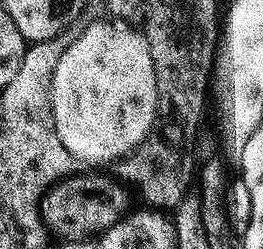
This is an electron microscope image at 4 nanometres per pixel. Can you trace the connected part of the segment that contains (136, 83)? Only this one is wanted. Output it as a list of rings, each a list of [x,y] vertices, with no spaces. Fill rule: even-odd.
[[[97,20],[90,22],[82,35],[67,47],[62,59],[58,59],[52,80],[54,127],[73,162],[107,166],[110,159],[118,159],[116,153],[131,148],[143,136],[152,118],[153,102],[151,62],[140,49],[145,43],[142,34],[120,20]]]

